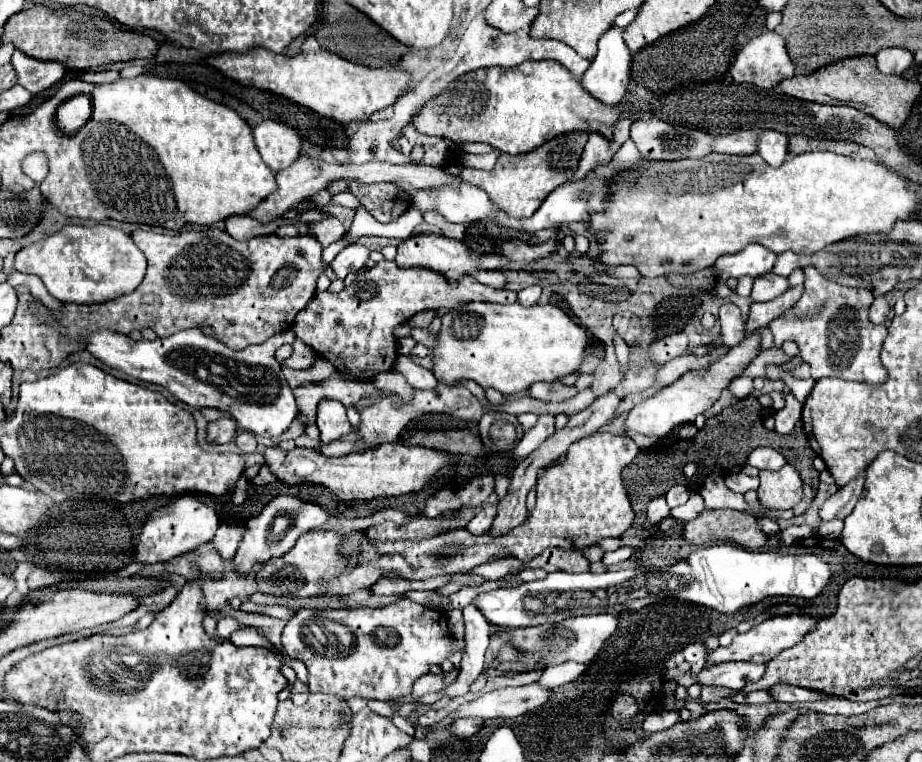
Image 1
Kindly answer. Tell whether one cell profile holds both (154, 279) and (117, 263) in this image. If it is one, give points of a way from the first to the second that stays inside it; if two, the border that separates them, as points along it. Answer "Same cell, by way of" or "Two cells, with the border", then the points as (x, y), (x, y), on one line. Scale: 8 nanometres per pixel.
Two cells, with the border (82, 305), (100, 304), (101, 302), (121, 297), (123, 294), (131, 293), (141, 284), (148, 266), (147, 259), (143, 251), (137, 248), (131, 235)

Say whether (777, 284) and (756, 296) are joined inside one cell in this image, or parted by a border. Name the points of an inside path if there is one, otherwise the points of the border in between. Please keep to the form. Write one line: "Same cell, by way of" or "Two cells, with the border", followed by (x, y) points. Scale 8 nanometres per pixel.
Same cell, by way of (771, 291)

